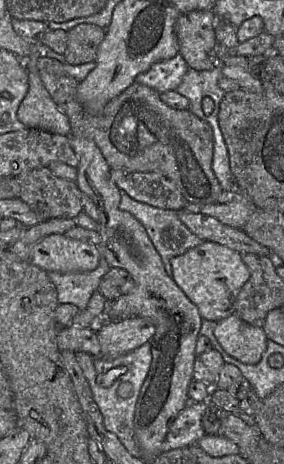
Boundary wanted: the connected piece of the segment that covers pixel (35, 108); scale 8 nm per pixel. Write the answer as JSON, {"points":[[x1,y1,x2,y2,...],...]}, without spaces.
{"points":[[38,40,33,41,33,52,24,60,29,89,19,105,17,117,27,128,70,136,68,117,55,104,39,75,37,60,42,56,43,47]]}

